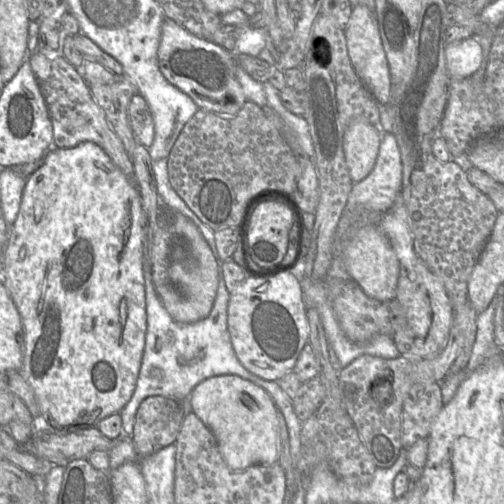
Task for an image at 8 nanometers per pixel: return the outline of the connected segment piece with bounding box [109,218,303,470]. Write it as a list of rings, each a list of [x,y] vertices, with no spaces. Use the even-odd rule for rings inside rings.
[[[147,218],[145,225],[145,261],[143,263],[143,275],[145,282],[145,300],[146,300],[146,315],[147,315],[147,330],[145,348],[142,358],[142,363],[137,378],[135,390],[129,402],[119,412],[122,419],[122,434],[119,442],[109,451],[110,470],[114,470],[120,465],[126,462],[138,461],[139,457],[135,451],[132,434],[134,432],[134,424],[137,410],[144,399],[150,396],[163,396],[172,398],[178,401],[187,401],[192,390],[204,380],[218,375],[233,374],[243,379],[247,379],[256,385],[264,388],[273,399],[279,413],[281,413],[286,421],[287,428],[290,437],[290,451],[293,460],[300,456],[303,457],[303,446],[301,443],[301,428],[302,423],[297,417],[292,399],[289,395],[280,387],[277,381],[269,381],[262,379],[251,372],[249,372],[238,360],[235,351],[232,347],[230,334],[227,326],[228,318],[228,304],[230,294],[226,288],[225,281],[222,276],[222,272],[219,272],[219,284],[216,293],[216,298],[212,309],[207,317],[194,323],[182,324],[177,323],[166,311],[162,305],[152,281],[152,269],[151,269],[151,243],[152,232],[148,230]]]

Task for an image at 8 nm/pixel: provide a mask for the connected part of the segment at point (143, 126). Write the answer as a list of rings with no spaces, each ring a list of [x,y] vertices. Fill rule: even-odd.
[[[139,93],[134,94],[129,102],[128,119],[136,143],[149,148],[155,135],[154,121],[147,102]]]

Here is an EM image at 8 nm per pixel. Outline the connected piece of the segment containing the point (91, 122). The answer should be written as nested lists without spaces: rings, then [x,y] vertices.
[[[37,51],[30,56],[29,62],[52,121],[53,147],[73,148],[83,142],[93,142],[101,147],[112,162],[136,185],[131,157],[111,129],[80,72],[61,55],[47,56]]]

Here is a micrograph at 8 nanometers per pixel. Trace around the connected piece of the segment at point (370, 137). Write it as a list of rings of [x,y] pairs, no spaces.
[[[354,120],[345,131],[343,148],[353,183],[365,179],[373,170],[381,142],[379,126]]]

